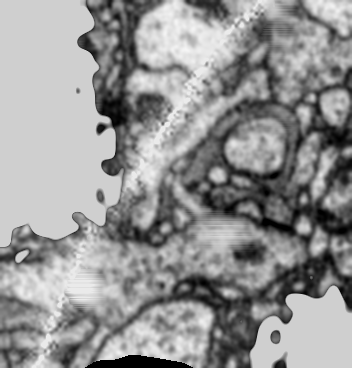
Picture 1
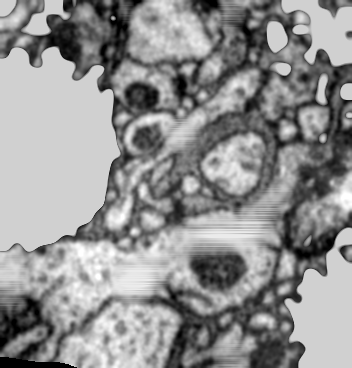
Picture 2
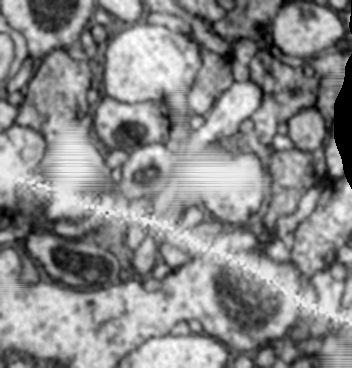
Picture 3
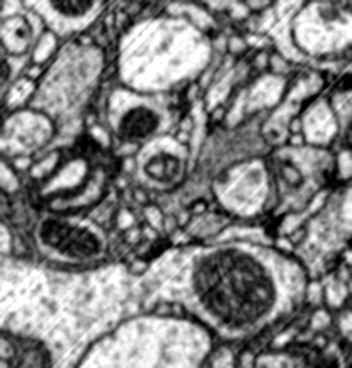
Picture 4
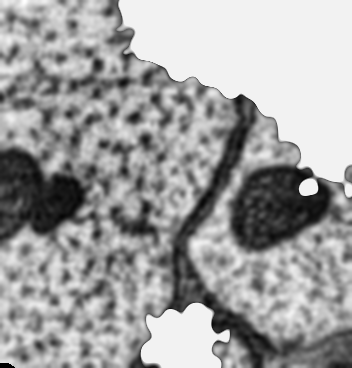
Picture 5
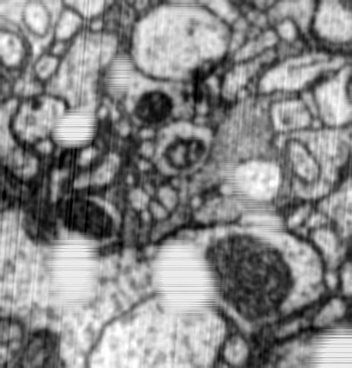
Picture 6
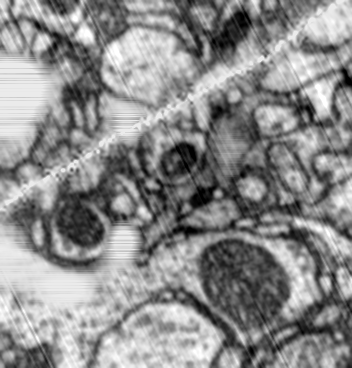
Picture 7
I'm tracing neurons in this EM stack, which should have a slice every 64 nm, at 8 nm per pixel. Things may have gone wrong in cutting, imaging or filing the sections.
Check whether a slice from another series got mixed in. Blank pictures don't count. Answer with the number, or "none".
5

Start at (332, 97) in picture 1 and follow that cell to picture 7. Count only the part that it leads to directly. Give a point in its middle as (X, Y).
(318, 96)

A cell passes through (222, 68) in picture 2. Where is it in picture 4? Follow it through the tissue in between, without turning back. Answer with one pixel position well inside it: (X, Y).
(233, 73)

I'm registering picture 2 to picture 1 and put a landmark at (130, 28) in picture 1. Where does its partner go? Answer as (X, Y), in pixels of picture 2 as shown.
(129, 18)

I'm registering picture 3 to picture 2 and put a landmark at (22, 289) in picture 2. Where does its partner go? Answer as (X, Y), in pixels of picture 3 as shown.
(58, 347)

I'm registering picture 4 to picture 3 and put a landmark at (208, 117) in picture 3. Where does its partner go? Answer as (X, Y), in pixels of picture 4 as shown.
(222, 111)

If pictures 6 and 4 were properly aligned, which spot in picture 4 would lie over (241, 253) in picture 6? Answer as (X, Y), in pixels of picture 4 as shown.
(226, 266)

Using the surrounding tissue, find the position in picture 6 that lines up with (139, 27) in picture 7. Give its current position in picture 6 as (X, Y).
(166, 6)

